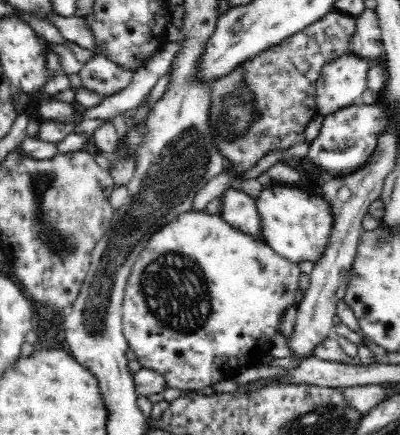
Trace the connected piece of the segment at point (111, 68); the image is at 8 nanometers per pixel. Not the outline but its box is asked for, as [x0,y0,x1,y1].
[81,55,135,96]

